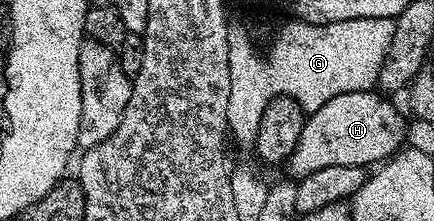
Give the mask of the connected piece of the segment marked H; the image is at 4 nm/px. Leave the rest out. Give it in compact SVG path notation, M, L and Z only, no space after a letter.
M376 90L338 94L338 98L330 98L326 106L305 119L300 141L288 157L286 168L293 172L293 177L299 178L326 166L364 168L368 164L379 165L395 156L406 144L406 116L388 100L391 99Z

